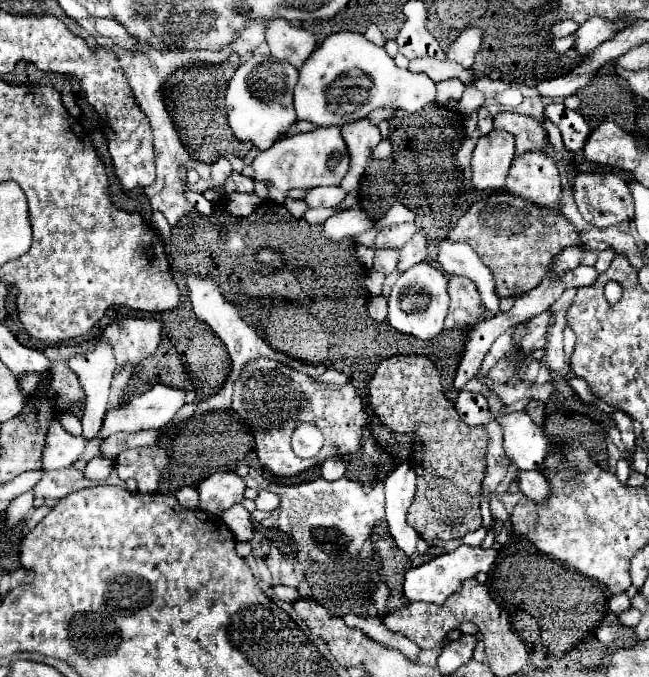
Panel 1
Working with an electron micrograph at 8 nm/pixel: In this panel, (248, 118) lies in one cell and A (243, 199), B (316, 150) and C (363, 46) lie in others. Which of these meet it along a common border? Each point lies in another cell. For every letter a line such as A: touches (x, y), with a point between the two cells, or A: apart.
A: apart
B: touches (272, 144)
C: touches (292, 96)

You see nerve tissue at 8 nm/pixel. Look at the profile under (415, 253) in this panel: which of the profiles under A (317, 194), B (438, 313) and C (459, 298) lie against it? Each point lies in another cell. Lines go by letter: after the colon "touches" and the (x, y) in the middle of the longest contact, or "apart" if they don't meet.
A: apart
B: touches (413, 266)
C: apart

